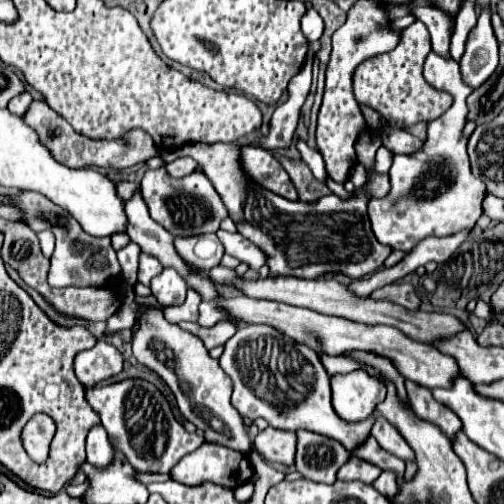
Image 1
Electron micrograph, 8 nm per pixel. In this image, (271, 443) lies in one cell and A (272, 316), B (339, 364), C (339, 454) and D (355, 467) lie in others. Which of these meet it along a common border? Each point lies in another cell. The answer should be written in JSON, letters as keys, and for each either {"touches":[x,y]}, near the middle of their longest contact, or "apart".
{"A":"apart","B":"apart","C":{"touches":[296,448]},"D":"apart"}

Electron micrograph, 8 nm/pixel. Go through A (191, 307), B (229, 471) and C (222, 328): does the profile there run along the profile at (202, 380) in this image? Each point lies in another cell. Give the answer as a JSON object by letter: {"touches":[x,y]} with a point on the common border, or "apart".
{"A":{"touches":[167,319]},"B":{"touches":[227,447]},"C":{"touches":[194,334]}}

